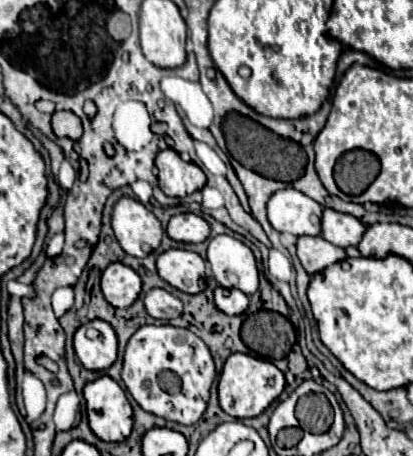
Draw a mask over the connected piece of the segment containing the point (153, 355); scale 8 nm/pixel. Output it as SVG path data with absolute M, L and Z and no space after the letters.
M145 325L131 335L125 347L121 377L133 399L145 411L181 425L195 425L209 401L209 389L215 381L215 363L203 339L189 329Z

